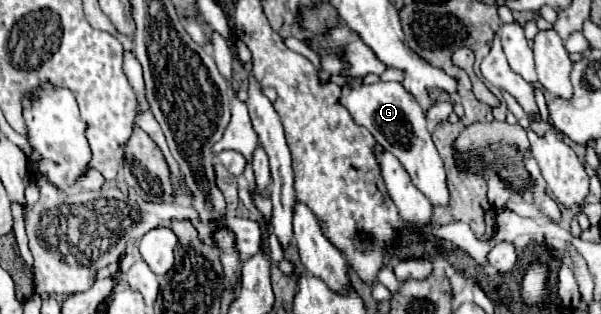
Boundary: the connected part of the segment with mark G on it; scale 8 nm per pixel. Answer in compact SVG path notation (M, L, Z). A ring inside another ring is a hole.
M376 82L370 86L358 86L352 88L348 94L344 92L338 100L340 106L344 106L352 120L358 126L368 128L368 132L374 136L374 140L388 152L392 152L416 188L434 204L434 206L446 206L450 202L450 192L446 186L446 172L444 162L432 142L432 134L428 132L426 116L414 96L404 90L400 82Z

